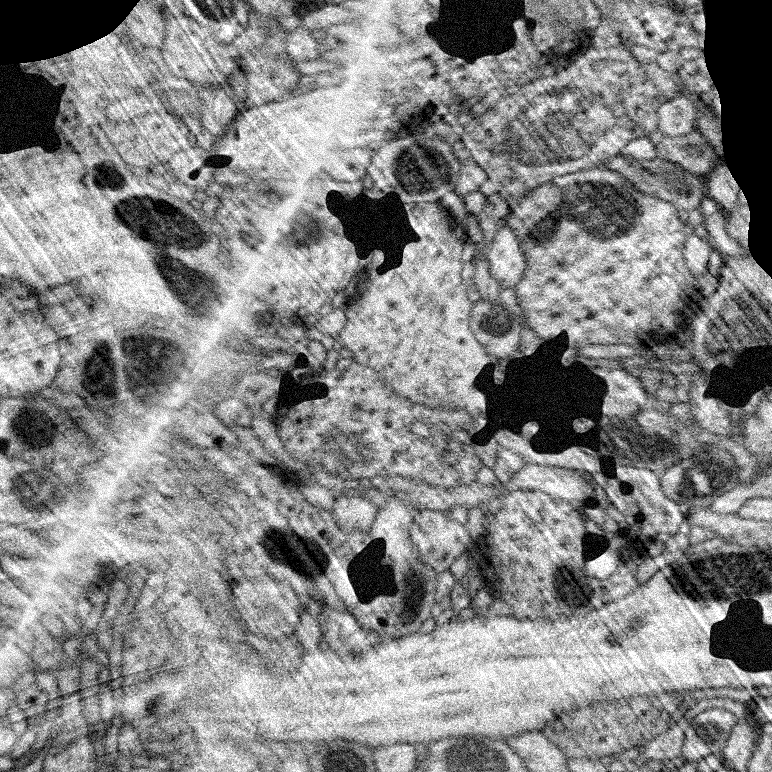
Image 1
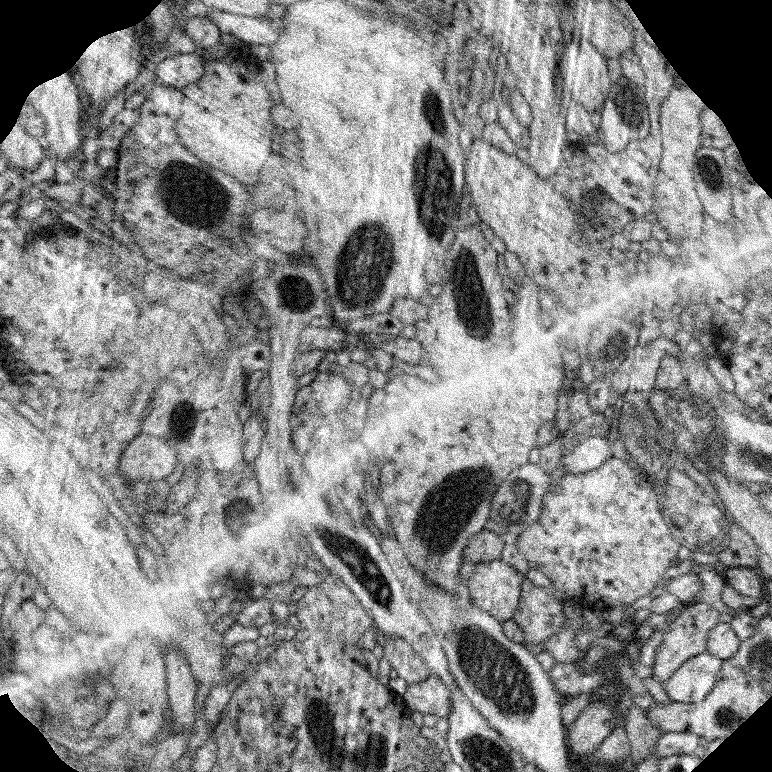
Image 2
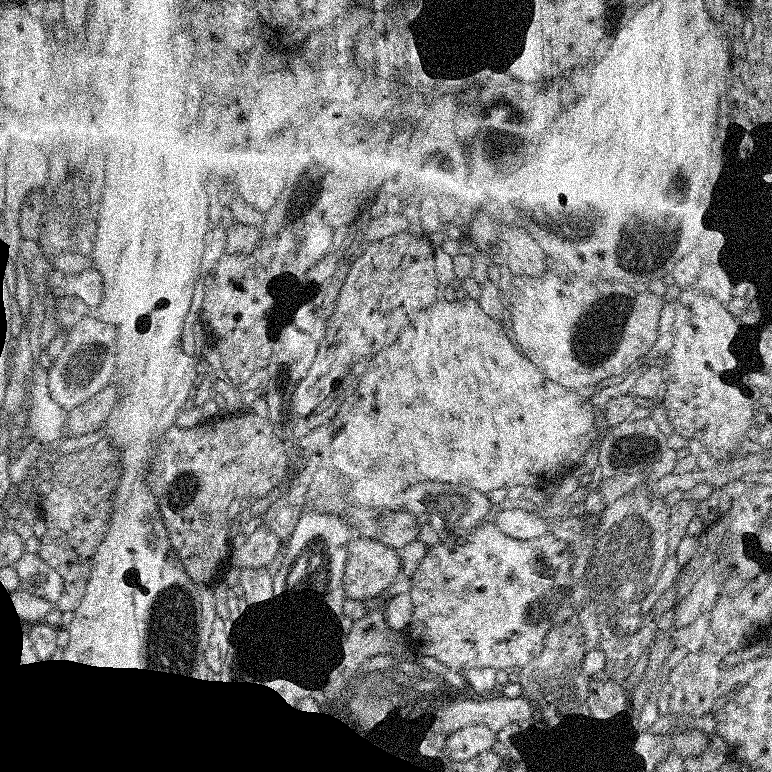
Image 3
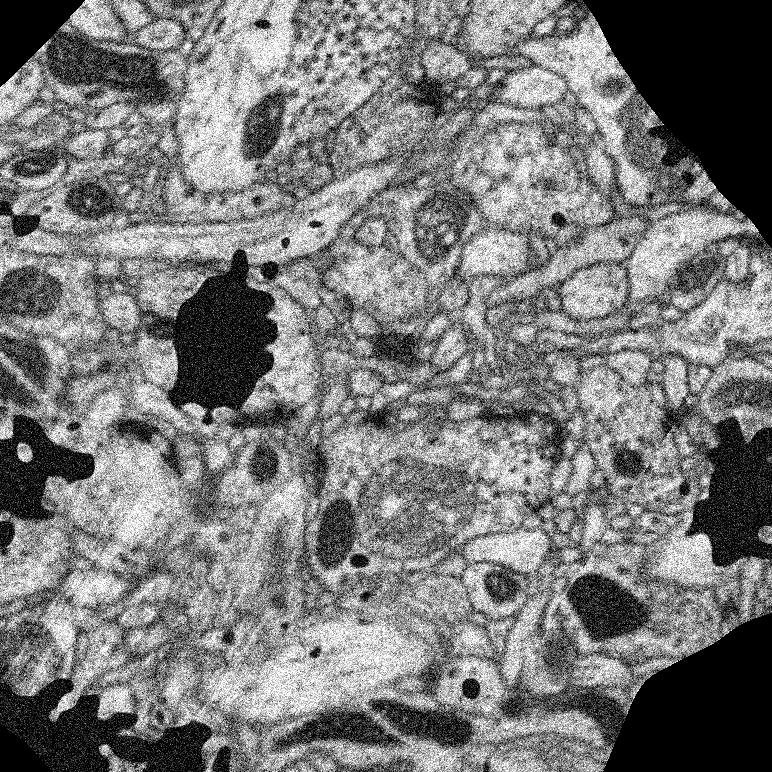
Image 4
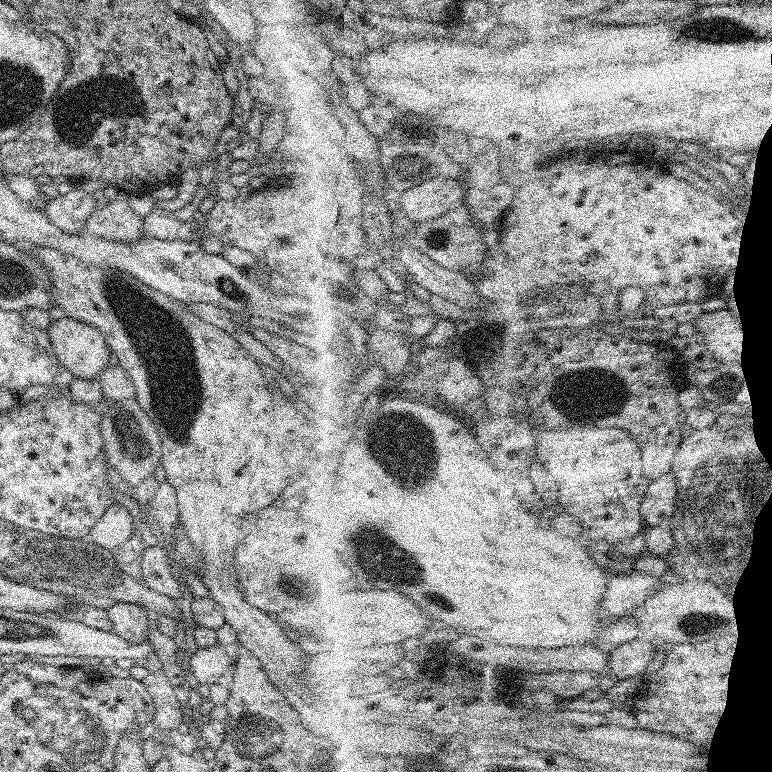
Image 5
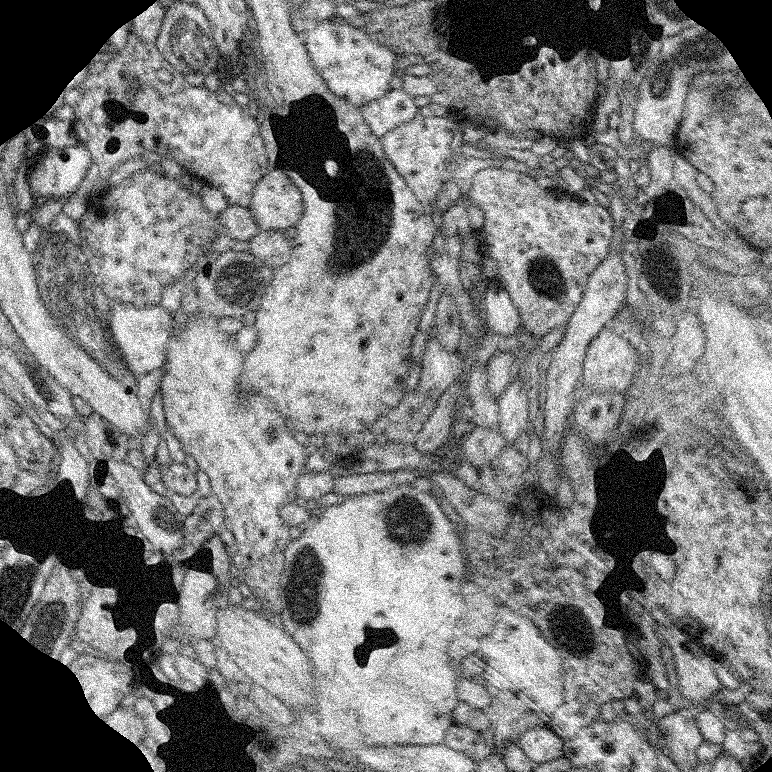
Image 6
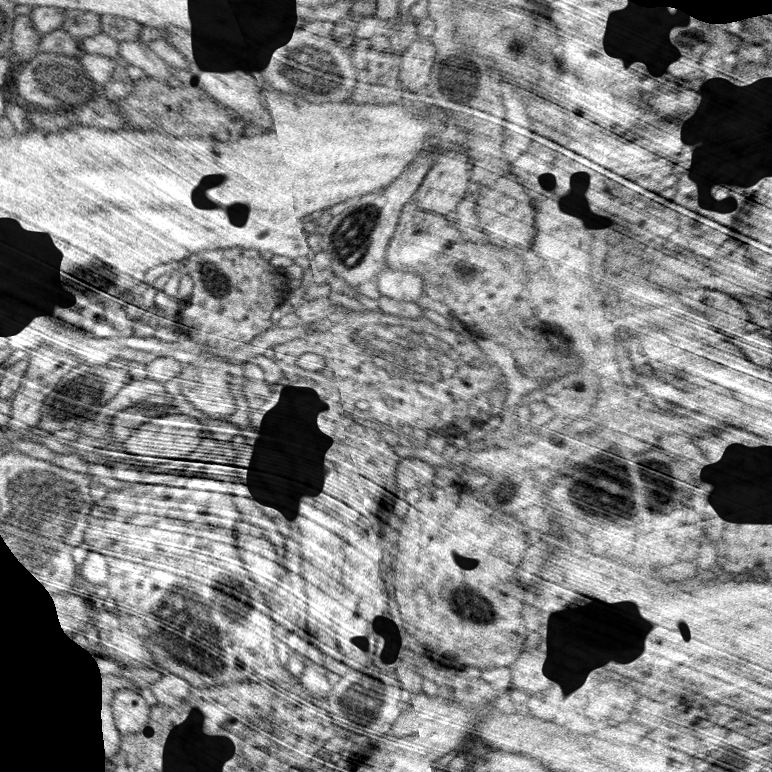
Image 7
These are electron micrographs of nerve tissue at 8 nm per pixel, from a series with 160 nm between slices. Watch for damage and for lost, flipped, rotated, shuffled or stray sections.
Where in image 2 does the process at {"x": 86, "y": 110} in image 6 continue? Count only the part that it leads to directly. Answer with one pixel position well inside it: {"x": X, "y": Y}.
{"x": 540, "y": 614}

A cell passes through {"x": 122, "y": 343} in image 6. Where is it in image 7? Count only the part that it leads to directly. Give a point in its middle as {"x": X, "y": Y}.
{"x": 258, "y": 552}

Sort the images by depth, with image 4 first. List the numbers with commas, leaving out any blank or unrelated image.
4, 7, 1, 3, 2, 5, 6

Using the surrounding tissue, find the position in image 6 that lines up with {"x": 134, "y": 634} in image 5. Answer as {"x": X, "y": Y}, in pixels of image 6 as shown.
{"x": 111, "y": 442}

